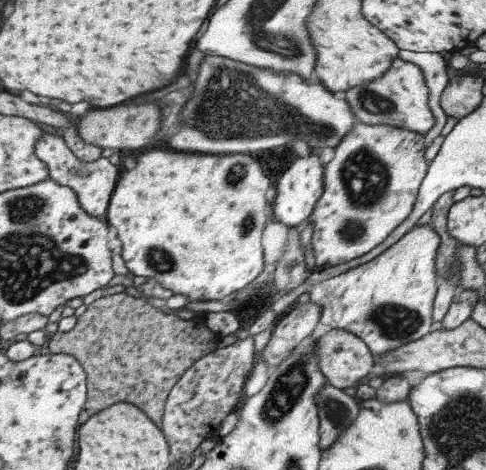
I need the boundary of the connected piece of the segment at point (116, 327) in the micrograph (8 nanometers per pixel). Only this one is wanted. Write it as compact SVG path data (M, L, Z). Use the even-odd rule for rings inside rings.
M125 292L106 295L92 302L86 311L77 317L77 324L72 331L52 335L49 350L52 354L74 356L87 375L87 400L84 409L92 415L118 402L135 403L152 419L160 421L165 412L165 403L170 390L182 377L182 374L195 361L214 351L218 336L209 332L201 317L191 320L181 319L176 314L160 312L145 298L136 298Z

